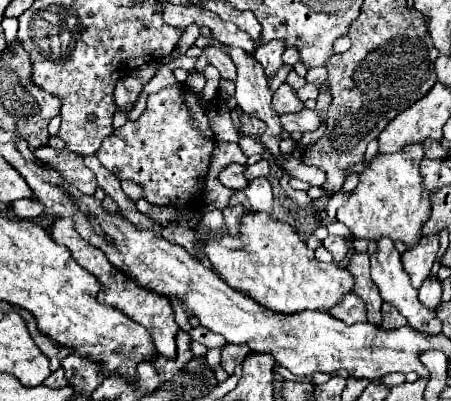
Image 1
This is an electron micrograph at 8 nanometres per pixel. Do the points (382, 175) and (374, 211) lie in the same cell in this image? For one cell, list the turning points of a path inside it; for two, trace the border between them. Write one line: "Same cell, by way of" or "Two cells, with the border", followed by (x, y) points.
Same cell, by way of (372, 204)

